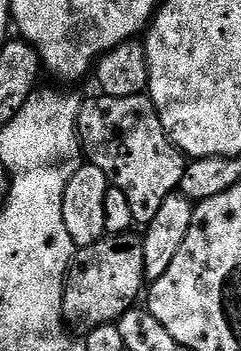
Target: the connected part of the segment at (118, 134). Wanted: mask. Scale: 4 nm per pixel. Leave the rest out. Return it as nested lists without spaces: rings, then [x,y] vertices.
[[[99,94],[96,97],[96,100],[84,99],[79,105],[79,139],[86,159],[98,166],[114,187],[123,191],[131,207],[132,221],[136,225],[146,226],[155,217],[157,210],[161,210],[161,202],[176,195],[177,189],[182,185],[188,161],[168,138],[150,95],[113,98]]]

